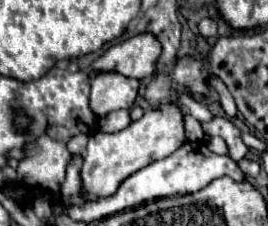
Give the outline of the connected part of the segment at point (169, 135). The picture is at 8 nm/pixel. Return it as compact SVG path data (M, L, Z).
M164 103L160 111L146 111L140 121L130 123L124 131L118 133L92 133L88 141L88 151L80 167L82 195L86 201L98 201L102 197L112 197L120 183L136 173L138 169L172 155L184 143L184 125L182 111L170 103Z

